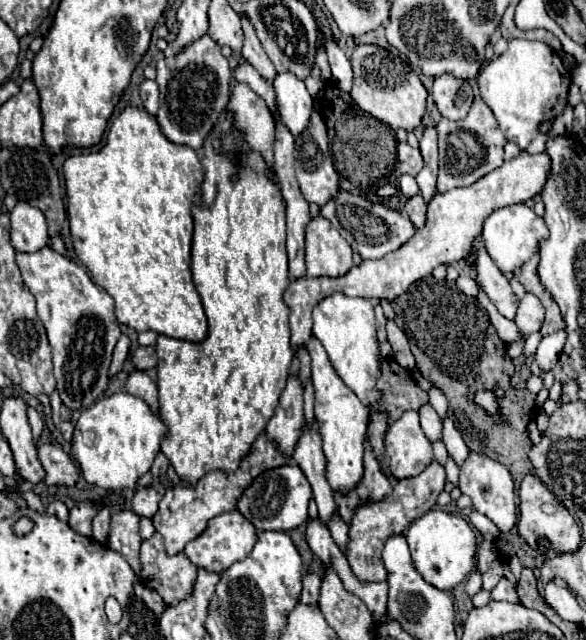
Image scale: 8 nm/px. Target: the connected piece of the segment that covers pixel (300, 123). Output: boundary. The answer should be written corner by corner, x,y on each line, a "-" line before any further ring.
277,74
275,78
277,90
277,106
281,112
281,120
291,130
291,134
301,134
305,126
309,126
309,118
313,112
313,98
309,96
305,84
295,74

